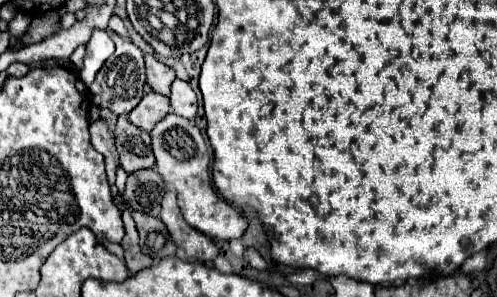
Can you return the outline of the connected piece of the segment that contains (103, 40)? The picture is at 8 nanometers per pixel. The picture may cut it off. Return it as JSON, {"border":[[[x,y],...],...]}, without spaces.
{"border":[[[95,30],[91,40],[87,42],[87,54],[85,54],[85,64],[83,64],[83,70],[79,74],[79,78],[83,80],[83,84],[89,88],[91,82],[95,80],[99,68],[105,64],[105,60],[113,54],[115,46],[113,46],[113,40],[107,32],[103,30]]]}

